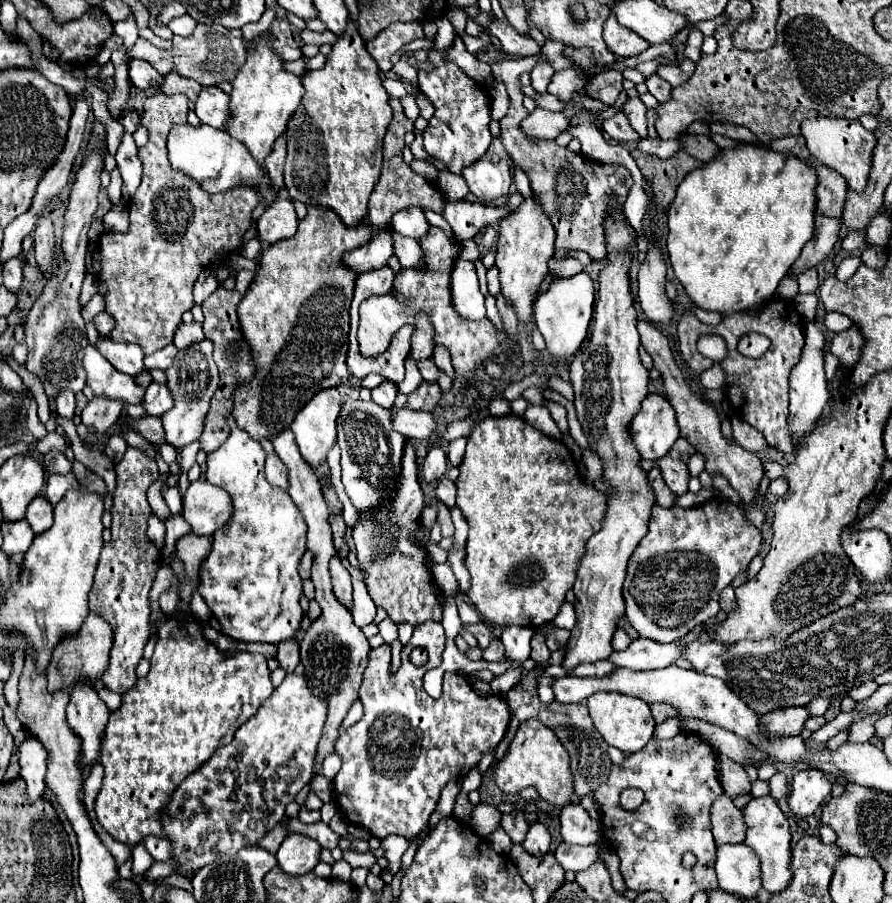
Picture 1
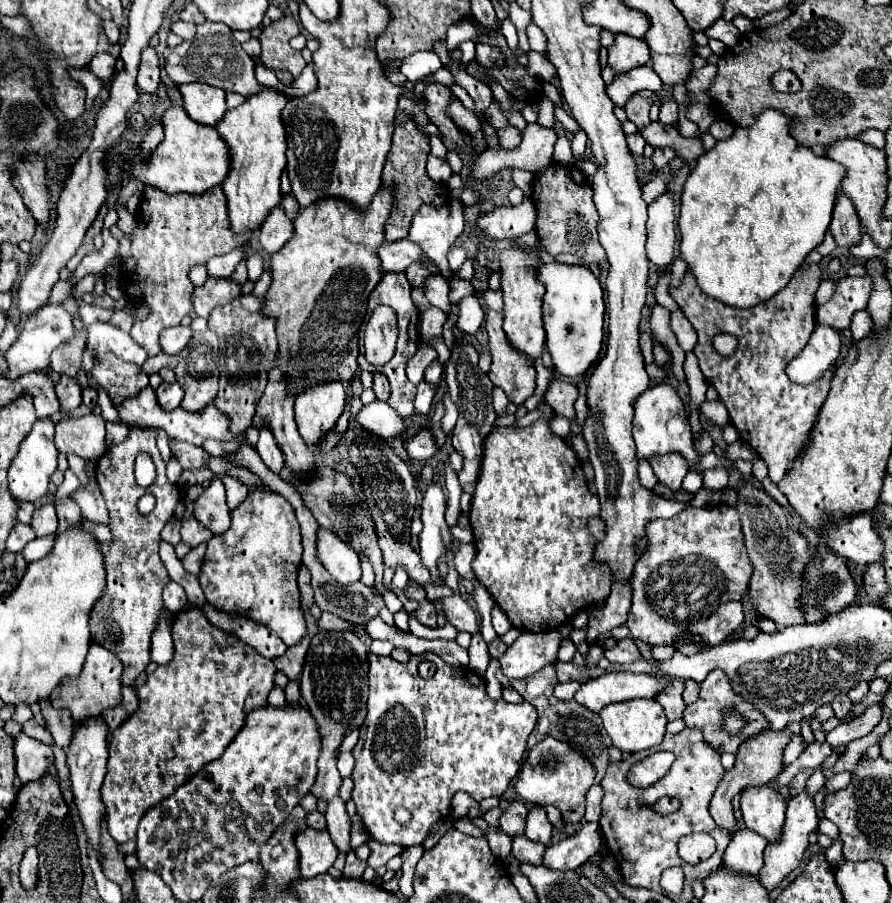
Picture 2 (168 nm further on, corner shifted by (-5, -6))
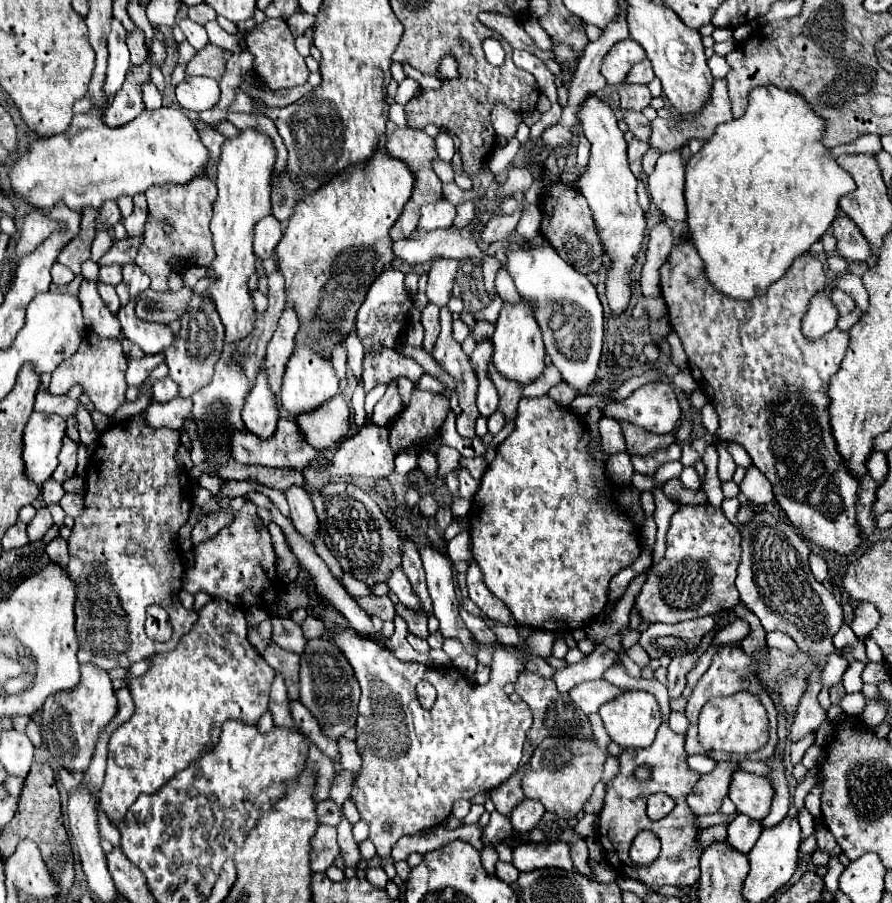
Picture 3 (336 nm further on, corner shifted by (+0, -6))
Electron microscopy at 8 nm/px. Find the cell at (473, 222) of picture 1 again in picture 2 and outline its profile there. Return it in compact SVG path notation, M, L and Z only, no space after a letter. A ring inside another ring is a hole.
M524 199L520 205L506 205L494 209L490 215L478 219L478 229L492 239L516 239L534 231L536 211L532 199Z

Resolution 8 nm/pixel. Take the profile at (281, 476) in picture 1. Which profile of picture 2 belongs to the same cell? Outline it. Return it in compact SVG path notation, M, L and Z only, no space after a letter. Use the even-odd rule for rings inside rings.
M266 425L260 427L260 439L258 439L258 443L256 443L256 451L260 453L262 461L266 463L266 467L268 467L270 471L280 473L280 469L284 467L284 465L282 465L282 463L284 463L284 455L282 455L282 451L280 451L280 447L278 447L272 431L270 431Z

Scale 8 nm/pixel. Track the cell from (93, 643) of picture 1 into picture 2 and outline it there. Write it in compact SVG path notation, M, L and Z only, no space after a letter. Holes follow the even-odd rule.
M90 643L90 651L88 651L88 657L86 657L86 663L84 663L84 669L82 669L80 677L62 681L52 691L50 705L54 709L68 709L70 715L72 715L74 725L80 725L80 723L84 723L88 719L102 717L102 713L106 709L116 707L120 703L120 699L122 699L122 695L120 695L120 689L122 689L120 675L122 675L122 663L118 661L118 657L114 657L114 653L104 649L102 645Z

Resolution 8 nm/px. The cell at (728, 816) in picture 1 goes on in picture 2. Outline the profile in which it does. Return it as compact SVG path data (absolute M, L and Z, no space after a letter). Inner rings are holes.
M792 723L786 731L780 731L780 733L772 731L772 729L762 731L756 737L742 743L742 747L740 747L740 751L736 755L734 767L724 773L722 783L718 783L718 787L716 787L716 791L714 791L712 799L710 799L710 815L720 827L730 829L732 833L738 831L738 823L734 819L732 803L730 803L732 797L738 795L746 785L758 785L758 781L770 781L782 771L782 753L784 753L784 747L790 743L794 733L800 733L800 723Z

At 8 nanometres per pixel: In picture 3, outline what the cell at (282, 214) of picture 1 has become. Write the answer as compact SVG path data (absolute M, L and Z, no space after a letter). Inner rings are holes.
M273 215L263 217L255 225L255 243L253 243L255 255L259 259L269 259L273 255L273 249L281 241L281 235L283 235L281 223L277 223L277 219L273 219Z

